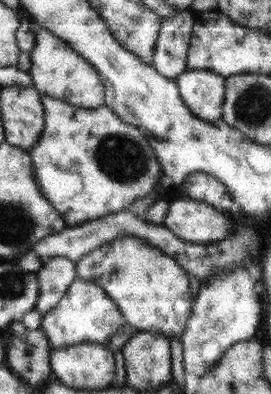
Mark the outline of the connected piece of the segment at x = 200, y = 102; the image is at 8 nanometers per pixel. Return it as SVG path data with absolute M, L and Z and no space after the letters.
M186 70L178 79L185 106L199 120L215 124L222 120L225 78L211 70Z

